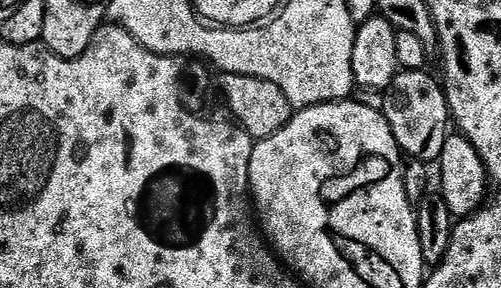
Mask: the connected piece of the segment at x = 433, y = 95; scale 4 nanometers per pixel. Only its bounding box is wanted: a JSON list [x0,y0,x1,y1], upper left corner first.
[381,71,449,162]

